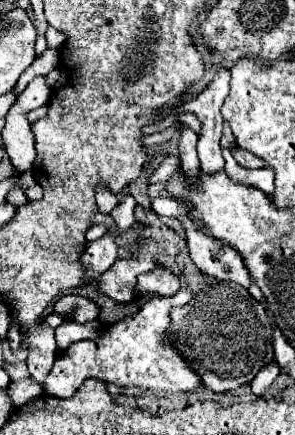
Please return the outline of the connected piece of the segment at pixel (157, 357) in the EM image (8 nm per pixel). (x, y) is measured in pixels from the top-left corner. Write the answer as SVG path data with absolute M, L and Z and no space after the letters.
M188 287L180 289L172 299L154 297L142 305L138 315L114 323L100 339L72 343L68 351L58 351L54 367L50 369L44 381L44 391L48 395L66 399L72 397L88 377L96 377L106 383L116 383L122 387L152 389L158 391L160 395L194 391L196 387L202 385L200 377L188 367L188 363L184 363L184 359L174 351L174 347L166 339L170 311L174 307L182 307L190 303L190 299L192 299L192 291Z

